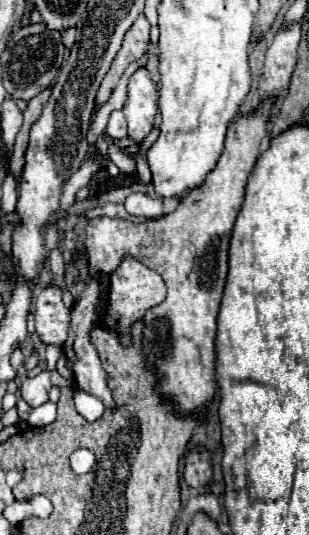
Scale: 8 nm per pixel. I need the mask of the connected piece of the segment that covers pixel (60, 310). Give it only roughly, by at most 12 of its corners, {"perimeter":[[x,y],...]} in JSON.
{"perimeter":[[47,286],[35,298],[35,332],[63,346],[70,309],[63,290]]}

